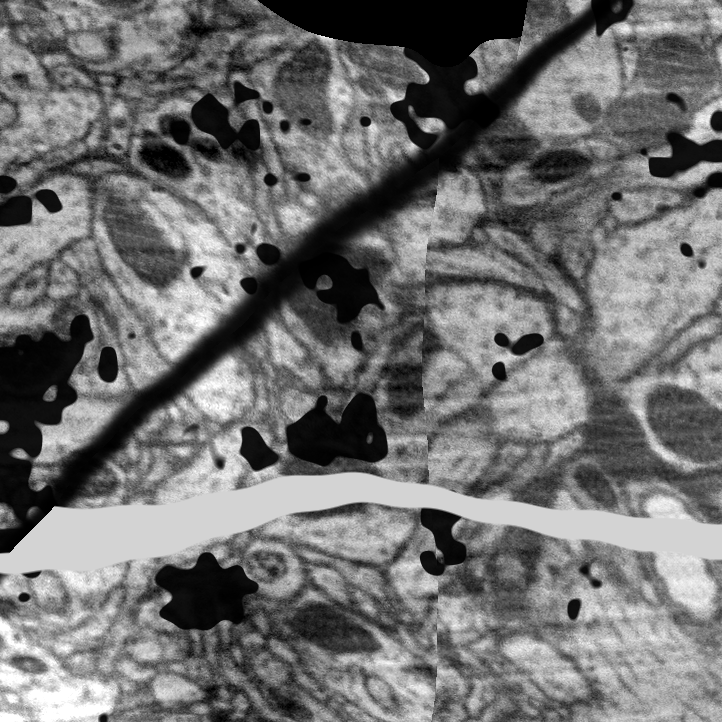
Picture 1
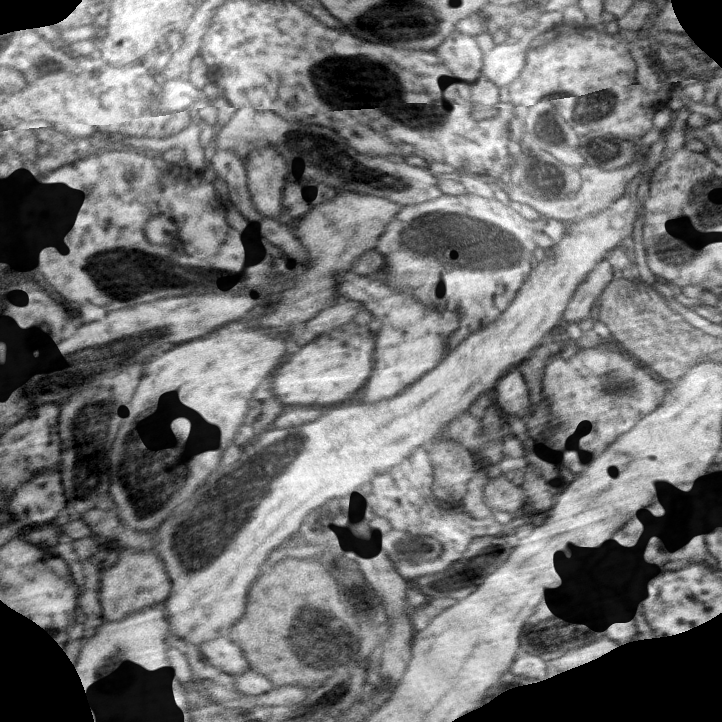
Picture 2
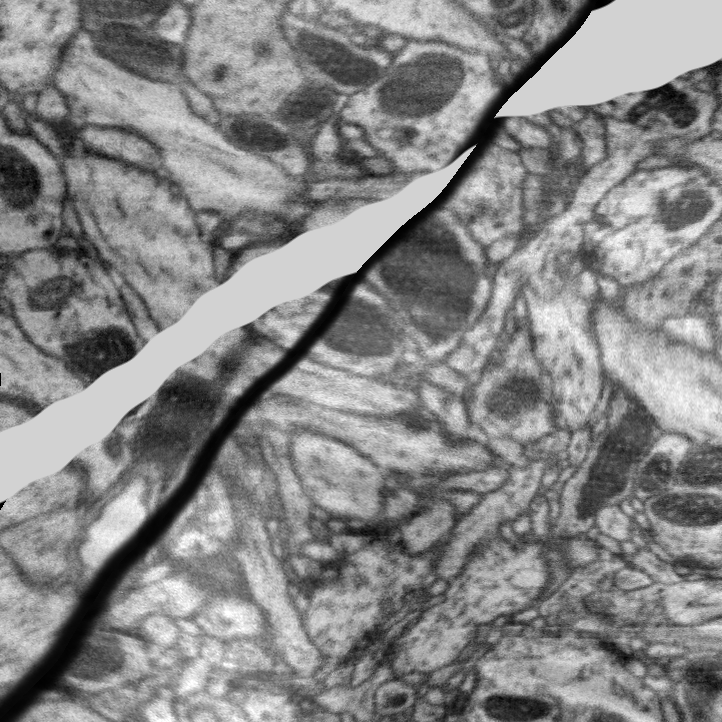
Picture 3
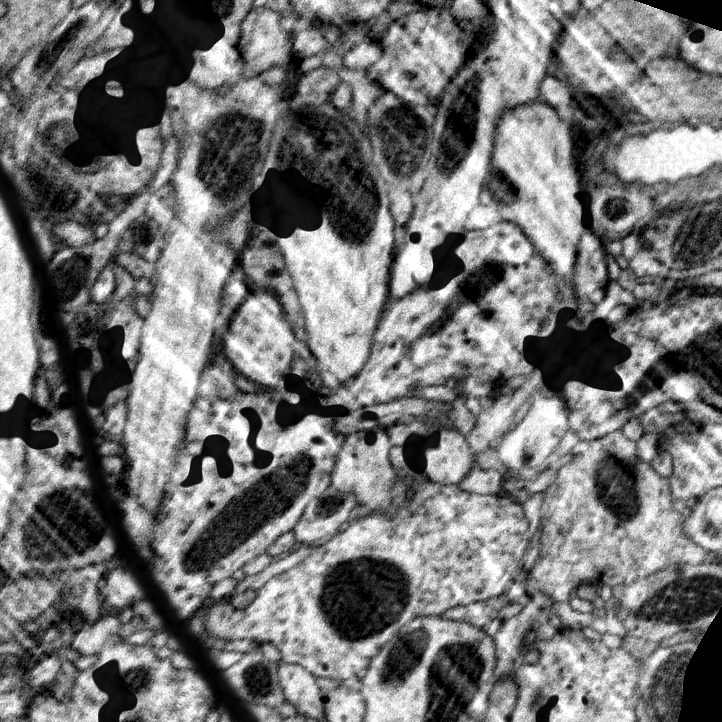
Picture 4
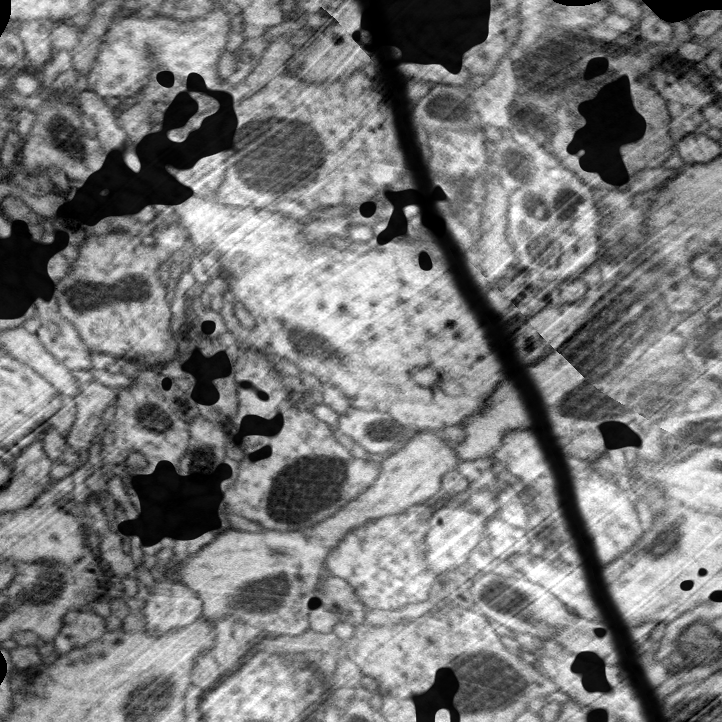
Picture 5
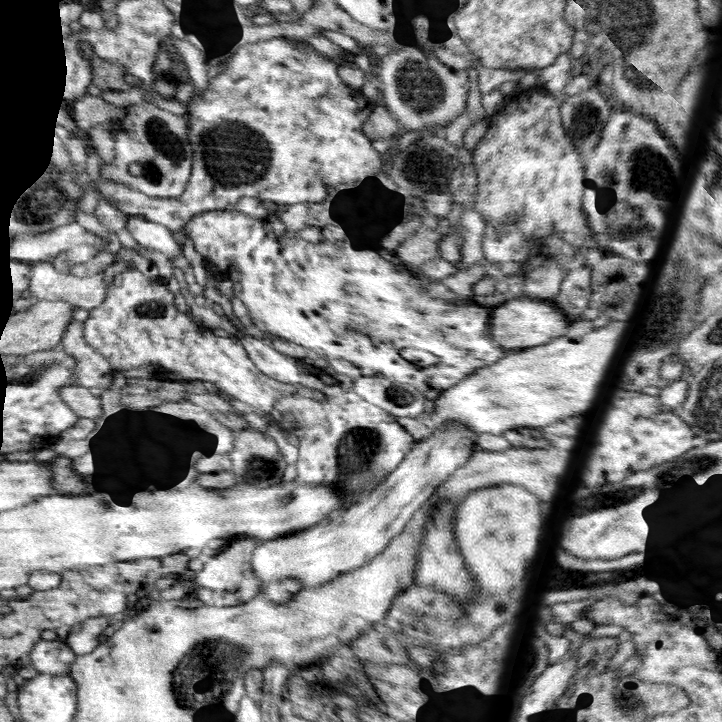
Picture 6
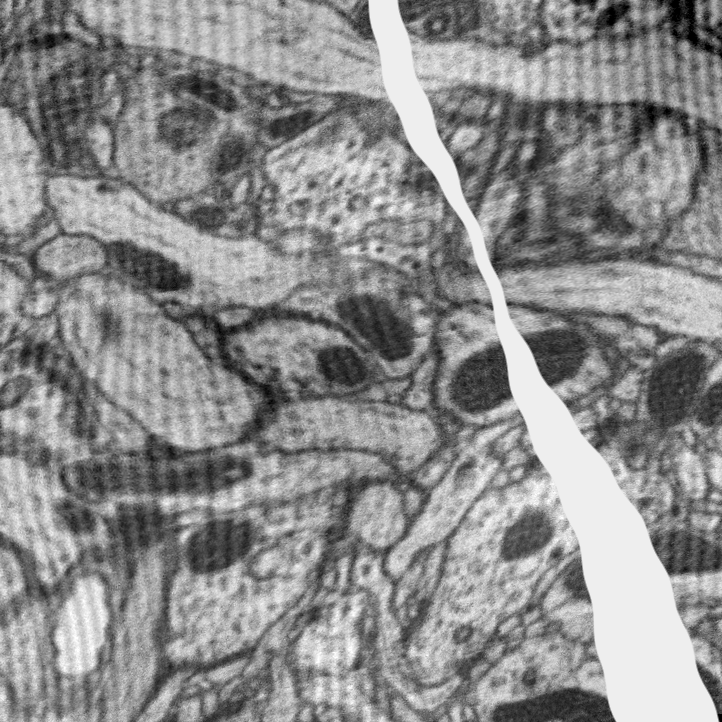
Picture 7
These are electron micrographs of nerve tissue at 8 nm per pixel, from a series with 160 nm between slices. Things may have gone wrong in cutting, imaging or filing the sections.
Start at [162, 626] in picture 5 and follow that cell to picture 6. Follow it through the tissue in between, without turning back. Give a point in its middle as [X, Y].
[224, 583]

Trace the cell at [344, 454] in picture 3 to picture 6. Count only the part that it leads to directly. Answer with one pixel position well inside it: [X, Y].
[498, 533]

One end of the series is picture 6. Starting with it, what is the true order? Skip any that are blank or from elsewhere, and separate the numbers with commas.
6, 5, 4, 2, 7, 3, 1

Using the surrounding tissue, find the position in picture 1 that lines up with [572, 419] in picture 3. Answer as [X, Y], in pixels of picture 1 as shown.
[198, 404]

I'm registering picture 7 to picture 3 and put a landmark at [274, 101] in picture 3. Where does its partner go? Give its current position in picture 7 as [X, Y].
[198, 170]

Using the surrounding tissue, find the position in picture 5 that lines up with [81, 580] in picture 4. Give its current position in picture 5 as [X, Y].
[221, 189]

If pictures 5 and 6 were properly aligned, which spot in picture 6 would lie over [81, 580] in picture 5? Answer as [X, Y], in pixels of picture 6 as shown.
[128, 570]

